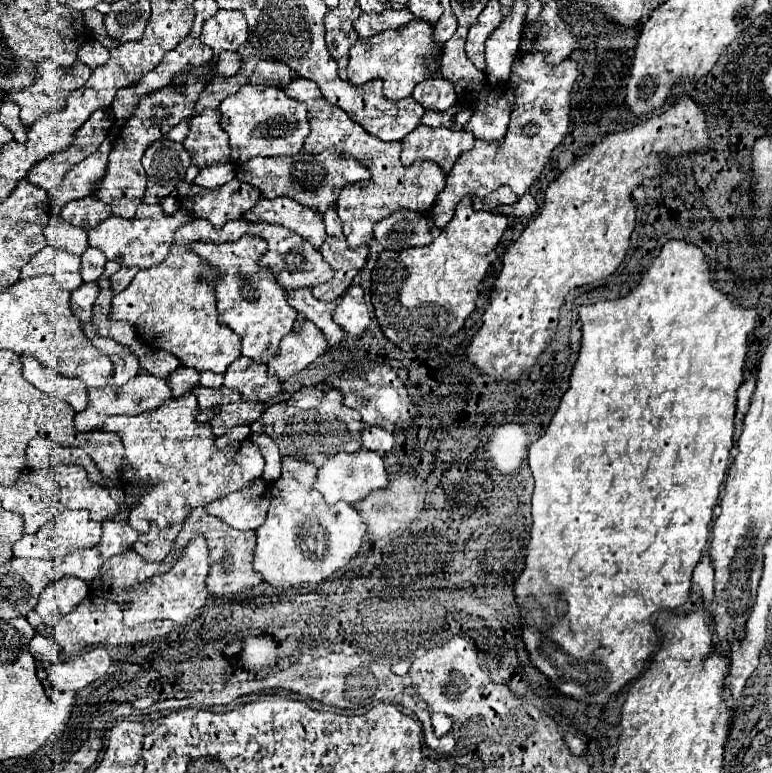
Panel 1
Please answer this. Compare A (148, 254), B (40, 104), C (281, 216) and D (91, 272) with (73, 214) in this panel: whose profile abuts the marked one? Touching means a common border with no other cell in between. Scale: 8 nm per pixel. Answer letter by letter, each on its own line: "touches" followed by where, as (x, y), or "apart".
A: touches (99, 223)
B: apart
C: apart
D: apart

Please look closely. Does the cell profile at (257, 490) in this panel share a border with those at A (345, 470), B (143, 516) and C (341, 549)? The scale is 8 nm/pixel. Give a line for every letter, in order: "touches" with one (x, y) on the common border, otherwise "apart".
A: apart
B: touches (232, 492)
C: touches (268, 507)

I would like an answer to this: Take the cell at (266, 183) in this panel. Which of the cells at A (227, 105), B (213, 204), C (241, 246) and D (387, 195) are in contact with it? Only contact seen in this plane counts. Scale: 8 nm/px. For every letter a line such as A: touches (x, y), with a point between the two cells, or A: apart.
A: touches (269, 156)
B: touches (250, 184)
C: apart
D: touches (348, 157)

